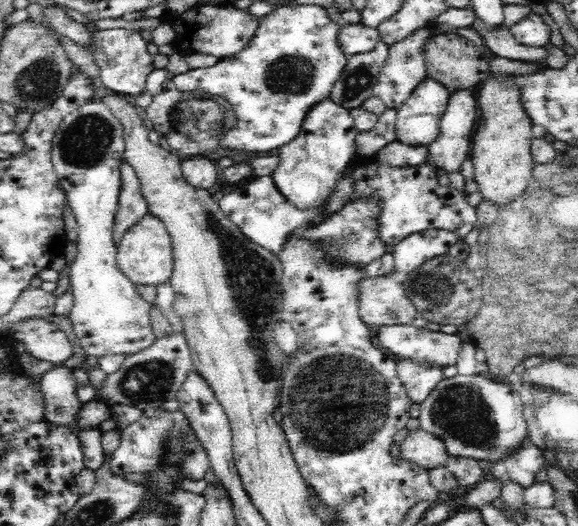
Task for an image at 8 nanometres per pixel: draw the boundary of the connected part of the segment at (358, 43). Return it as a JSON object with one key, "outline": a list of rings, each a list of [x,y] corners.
{"outline":[[[343,24],[339,28],[339,47],[343,49],[343,53],[348,56],[369,52],[375,48],[377,40],[380,36],[376,28],[369,28],[363,24]]]}

